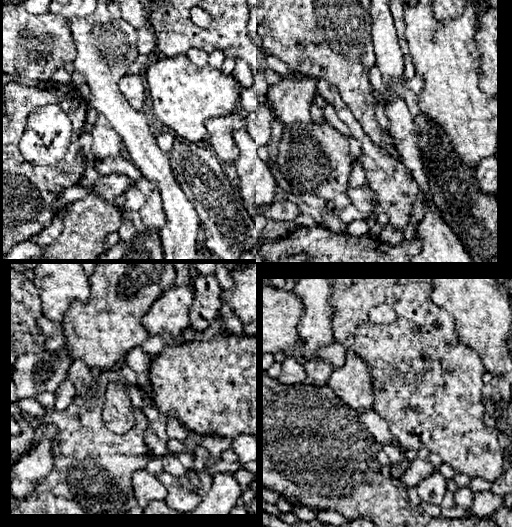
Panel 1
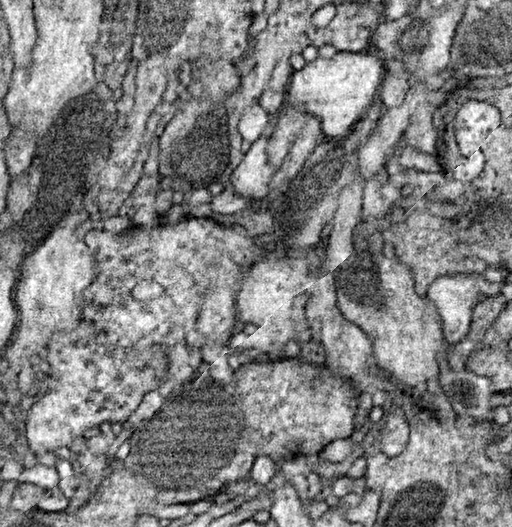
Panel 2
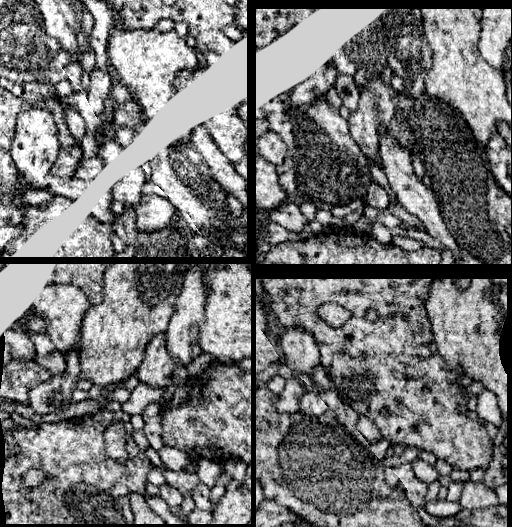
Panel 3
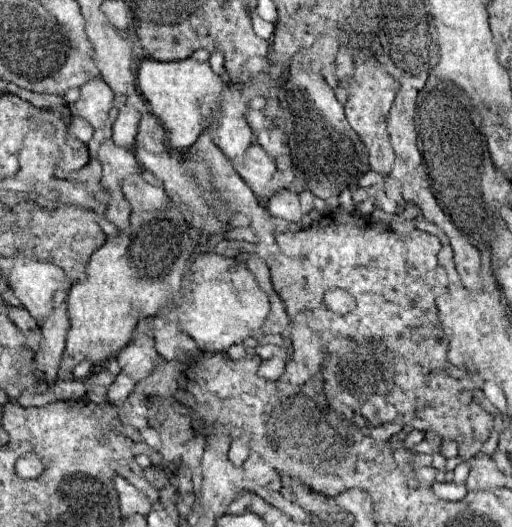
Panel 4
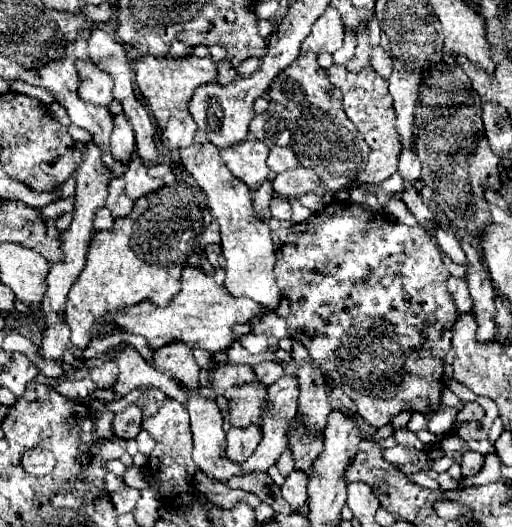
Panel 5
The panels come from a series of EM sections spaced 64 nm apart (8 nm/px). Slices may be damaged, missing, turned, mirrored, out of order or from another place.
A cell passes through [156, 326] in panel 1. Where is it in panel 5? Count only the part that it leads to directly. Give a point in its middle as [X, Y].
[134, 371]

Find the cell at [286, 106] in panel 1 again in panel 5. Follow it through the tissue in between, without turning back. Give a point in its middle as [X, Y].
[327, 35]

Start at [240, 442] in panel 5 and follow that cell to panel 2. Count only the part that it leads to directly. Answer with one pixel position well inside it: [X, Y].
[261, 472]

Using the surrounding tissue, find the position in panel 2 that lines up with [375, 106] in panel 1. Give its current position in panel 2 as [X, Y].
[132, 99]

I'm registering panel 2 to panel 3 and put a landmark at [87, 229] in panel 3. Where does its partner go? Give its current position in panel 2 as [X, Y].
[419, 228]

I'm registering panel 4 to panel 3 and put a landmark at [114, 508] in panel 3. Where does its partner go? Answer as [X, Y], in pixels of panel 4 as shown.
[103, 494]

